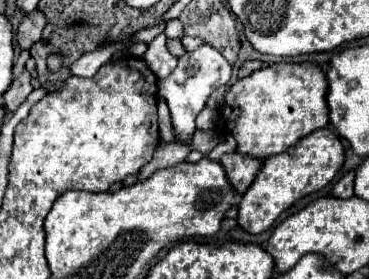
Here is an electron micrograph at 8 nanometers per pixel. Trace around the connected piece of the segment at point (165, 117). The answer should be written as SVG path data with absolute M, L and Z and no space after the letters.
M159 99L157 107L159 107L159 137L163 143L171 143L171 141L175 141L175 129L173 129L171 113L167 109L165 99Z

